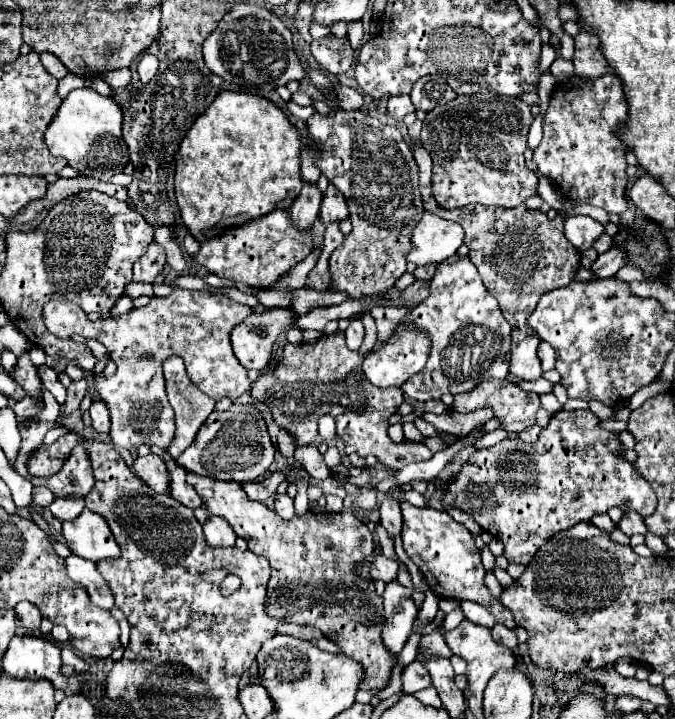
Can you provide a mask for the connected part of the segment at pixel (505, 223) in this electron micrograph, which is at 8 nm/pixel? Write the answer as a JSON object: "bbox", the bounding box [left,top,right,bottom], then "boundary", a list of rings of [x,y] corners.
{"bbox":[409,120,581,380],"boundary":[[[415,120],[413,126],[409,126],[409,138],[411,138],[411,152],[415,162],[419,164],[419,190],[425,200],[425,210],[433,212],[441,218],[447,218],[451,222],[457,222],[465,230],[465,246],[469,248],[469,258],[477,266],[479,276],[491,296],[499,300],[501,312],[511,324],[511,360],[509,360],[509,372],[523,380],[535,380],[541,378],[541,362],[537,358],[537,346],[539,338],[533,328],[529,328],[527,318],[529,312],[537,306],[537,300],[553,290],[569,284],[577,270],[581,268],[581,254],[569,244],[569,240],[563,234],[563,218],[547,218],[545,212],[533,210],[527,206],[517,208],[483,208],[483,206],[465,206],[455,210],[441,208],[431,194],[431,156],[423,146],[415,146],[413,140],[419,138],[421,132],[421,120]]]}

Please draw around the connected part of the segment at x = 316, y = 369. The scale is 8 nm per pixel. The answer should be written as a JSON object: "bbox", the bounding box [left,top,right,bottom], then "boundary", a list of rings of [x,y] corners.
{"bbox":[251,332,433,470],"boundary":[[[341,332],[323,336],[315,344],[287,344],[283,362],[257,378],[251,396],[255,402],[263,402],[271,408],[279,428],[291,432],[297,438],[297,444],[311,444],[317,436],[319,416],[329,414],[337,422],[337,436],[345,444],[355,446],[357,454],[363,458],[373,454],[391,470],[399,470],[411,462],[429,460],[433,454],[425,444],[401,444],[389,438],[389,416],[403,404],[403,392],[397,386],[377,388],[369,384],[361,372],[361,364],[363,356],[347,348]]]}

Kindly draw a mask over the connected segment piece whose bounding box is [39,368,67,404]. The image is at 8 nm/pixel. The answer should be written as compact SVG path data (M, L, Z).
M41 368L41 370L39 370L39 376L41 376L41 380L43 380L43 386L55 396L55 400L57 400L59 404L63 404L67 392L65 392L65 386L59 382L57 372L51 370L51 368Z

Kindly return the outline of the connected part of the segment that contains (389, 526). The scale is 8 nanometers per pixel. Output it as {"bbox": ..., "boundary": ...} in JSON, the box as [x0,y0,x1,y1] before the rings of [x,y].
{"bbox":[379,496,401,538],"boundary":[[[383,496],[381,504],[379,504],[379,514],[381,514],[381,526],[387,530],[387,534],[391,538],[395,538],[399,532],[401,532],[401,508],[399,508],[399,502],[395,498],[389,498],[389,496]]]}

